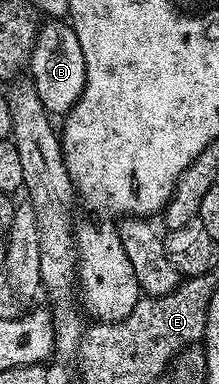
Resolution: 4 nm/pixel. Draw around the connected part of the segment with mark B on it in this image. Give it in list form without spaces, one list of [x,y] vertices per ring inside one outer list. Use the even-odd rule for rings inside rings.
[[[51,19],[40,26],[35,44],[31,50],[31,62],[29,64],[29,80],[35,87],[37,95],[41,99],[41,105],[51,117],[63,117],[73,109],[73,105],[83,95],[87,84],[87,66],[85,65],[85,53],[81,53],[81,41],[77,41],[77,33],[72,29],[70,22],[63,19]]]

